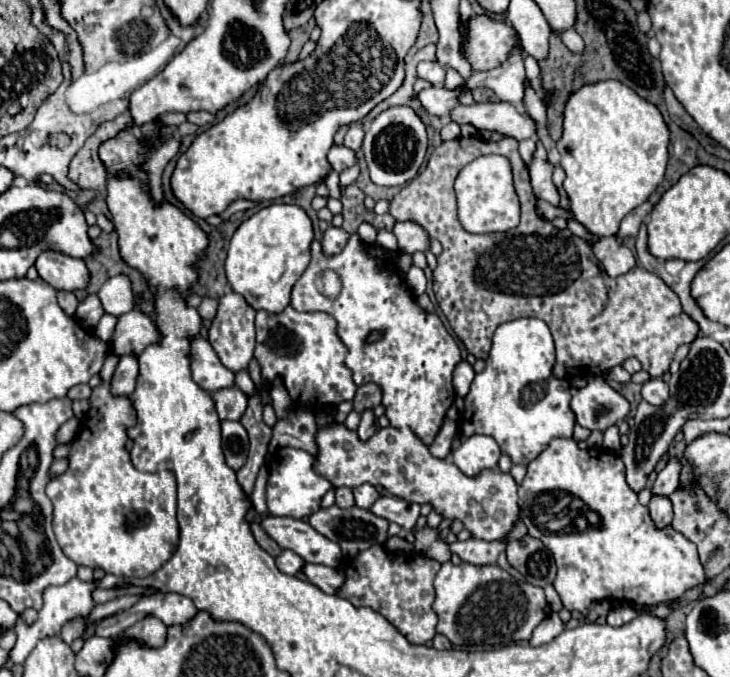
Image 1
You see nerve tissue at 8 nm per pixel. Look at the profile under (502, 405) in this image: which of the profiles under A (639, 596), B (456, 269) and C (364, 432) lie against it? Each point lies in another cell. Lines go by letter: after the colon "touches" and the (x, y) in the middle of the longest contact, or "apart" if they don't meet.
A: touches (547, 447)
B: touches (551, 337)
C: apart

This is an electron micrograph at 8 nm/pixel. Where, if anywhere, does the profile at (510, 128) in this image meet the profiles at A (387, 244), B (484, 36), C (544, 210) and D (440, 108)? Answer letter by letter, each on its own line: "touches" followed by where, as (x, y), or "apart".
A: apart
B: apart
C: apart
D: touches (451, 110)

